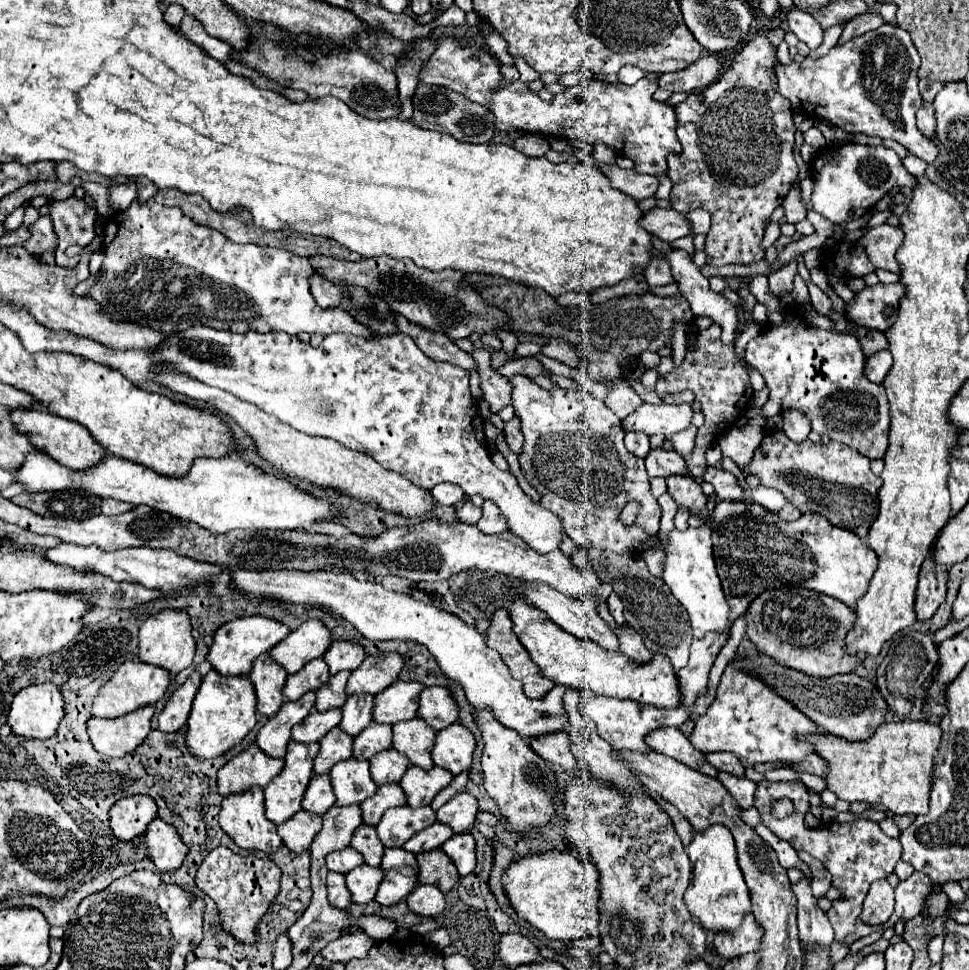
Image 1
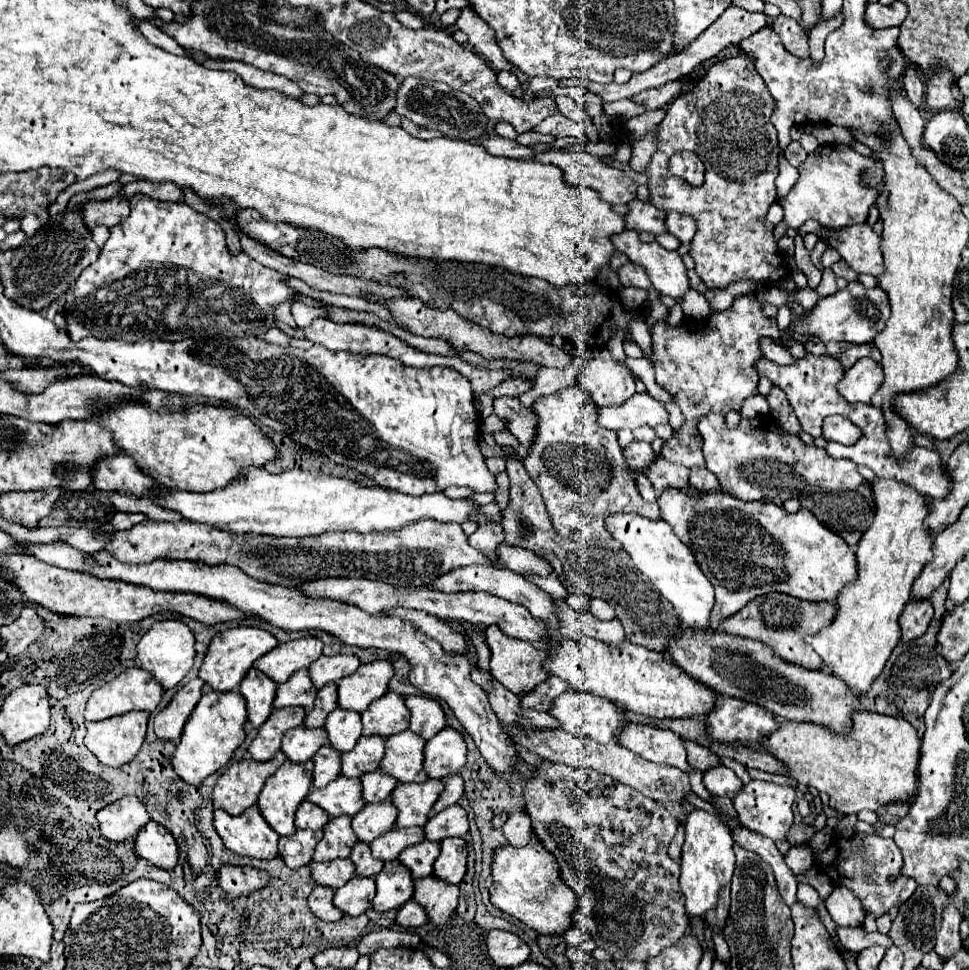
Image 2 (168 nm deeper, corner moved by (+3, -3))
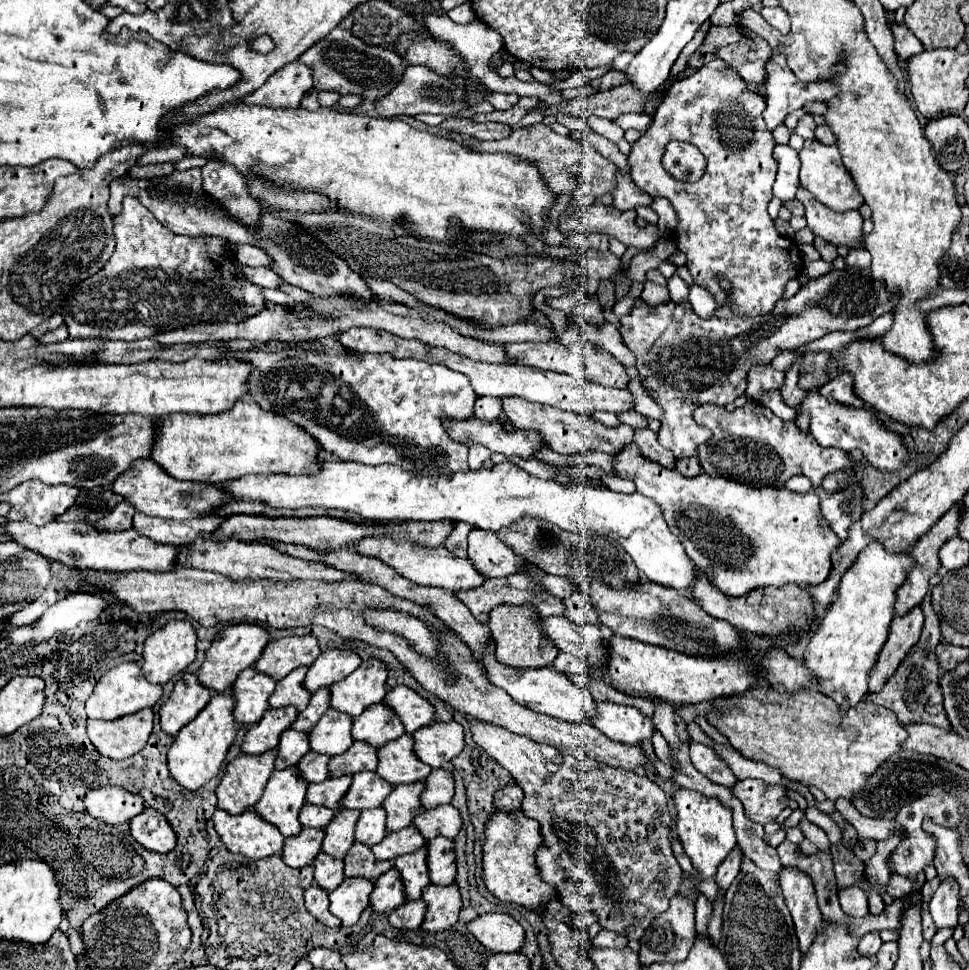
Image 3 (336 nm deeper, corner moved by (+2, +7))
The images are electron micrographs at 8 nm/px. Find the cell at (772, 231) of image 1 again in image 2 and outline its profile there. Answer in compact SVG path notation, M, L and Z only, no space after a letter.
M825 144L819 146L815 152L807 156L807 160L799 166L799 182L797 186L789 192L787 198L781 200L781 206L785 210L783 222L791 228L799 228L807 220L817 220L827 228L843 228L843 226L853 226L861 224L867 220L869 208L875 204L875 198L879 196L883 188L883 166L881 162L875 162L869 156L857 154L851 146L847 144Z

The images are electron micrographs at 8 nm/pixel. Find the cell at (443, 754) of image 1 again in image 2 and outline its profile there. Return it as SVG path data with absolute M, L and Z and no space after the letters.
M443 728L437 736L427 740L423 748L423 768L429 778L445 778L459 772L467 760L467 746L463 736L453 728Z

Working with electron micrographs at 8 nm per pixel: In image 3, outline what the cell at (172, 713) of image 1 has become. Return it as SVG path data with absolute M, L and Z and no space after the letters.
M184 674L160 708L160 726L170 736L176 736L182 726L196 718L196 714L208 704L212 692L198 682L194 674Z

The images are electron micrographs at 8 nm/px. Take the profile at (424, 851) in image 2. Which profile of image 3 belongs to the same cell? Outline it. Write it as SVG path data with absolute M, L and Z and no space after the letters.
M424 844L422 848L418 848L406 856L398 856L394 860L394 866L398 868L402 882L406 886L406 898L408 900L418 900L422 894L422 888L430 884L426 856L428 856L428 848Z

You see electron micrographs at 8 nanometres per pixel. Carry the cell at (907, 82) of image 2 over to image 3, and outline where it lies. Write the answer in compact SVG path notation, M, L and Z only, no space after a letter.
M890 24L890 26L894 28L894 46L896 46L898 58L902 62L910 60L912 56L916 56L916 54L920 54L924 50L920 40L904 24Z

